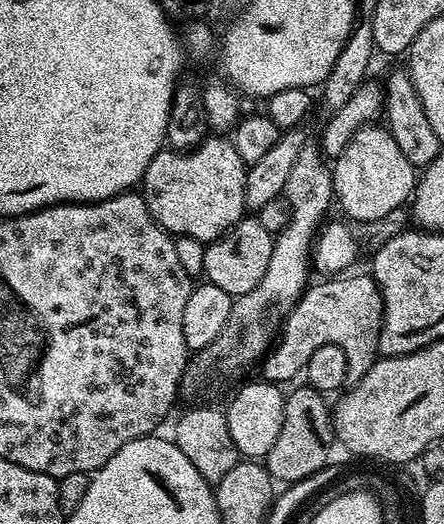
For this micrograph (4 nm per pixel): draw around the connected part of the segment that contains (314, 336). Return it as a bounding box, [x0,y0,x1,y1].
[262,275,383,383]

